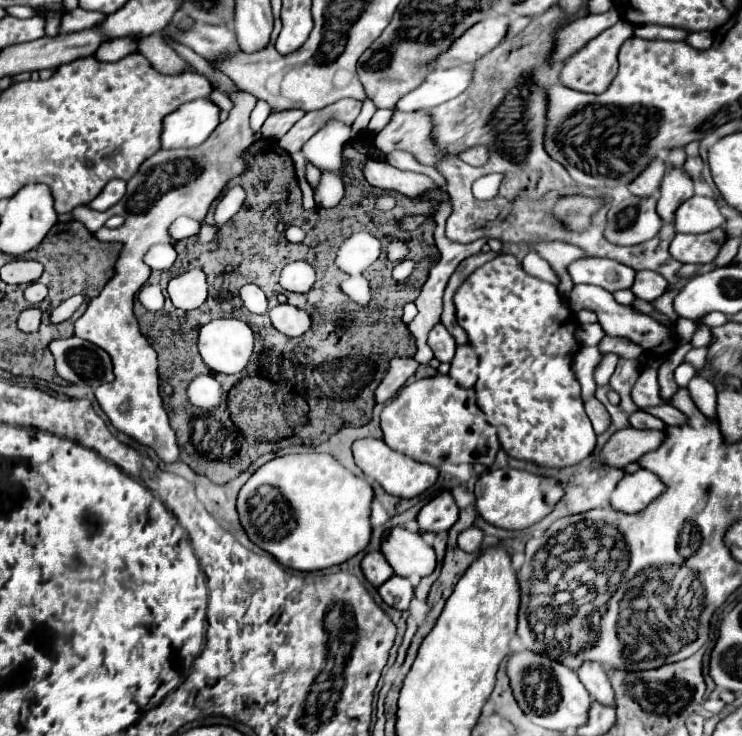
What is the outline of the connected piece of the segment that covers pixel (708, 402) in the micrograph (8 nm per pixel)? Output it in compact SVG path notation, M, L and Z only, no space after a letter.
M693 377L691 383L687 385L693 403L699 407L699 411L709 417L709 419L717 420L717 389L711 383L701 383L701 377Z

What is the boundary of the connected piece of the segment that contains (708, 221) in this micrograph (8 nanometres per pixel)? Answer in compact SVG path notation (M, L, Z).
M691 197L675 213L677 233L699 234L717 229L725 223L715 199L711 197Z

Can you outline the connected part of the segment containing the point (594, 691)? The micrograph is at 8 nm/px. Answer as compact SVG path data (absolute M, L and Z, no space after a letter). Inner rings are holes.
M583 663L583 667L577 671L581 683L585 685L585 689L589 691L589 695L597 701L597 703L605 703L607 707L615 707L613 705L613 687L609 683L607 671L599 665L599 663Z

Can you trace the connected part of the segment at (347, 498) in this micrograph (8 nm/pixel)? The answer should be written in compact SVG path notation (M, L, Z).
M305 453L277 457L259 467L239 491L237 511L249 539L271 553L281 565L297 571L319 571L345 563L369 545L371 501L371 485L365 479L355 477L335 457L327 453Z

